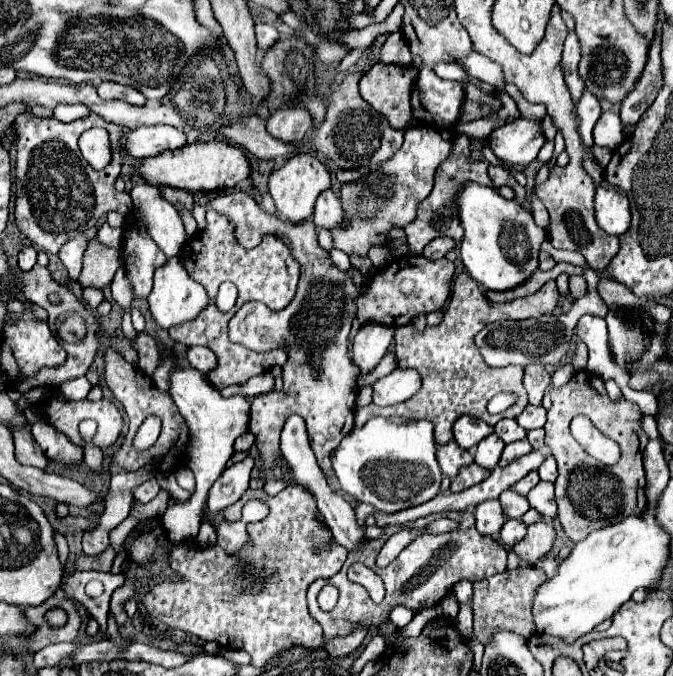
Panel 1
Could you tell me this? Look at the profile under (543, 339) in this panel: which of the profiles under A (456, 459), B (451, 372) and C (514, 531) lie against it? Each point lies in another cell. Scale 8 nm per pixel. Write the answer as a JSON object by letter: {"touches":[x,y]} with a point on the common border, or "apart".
{"A":"apart","B":{"touches":[499,320]},"C":"apart"}

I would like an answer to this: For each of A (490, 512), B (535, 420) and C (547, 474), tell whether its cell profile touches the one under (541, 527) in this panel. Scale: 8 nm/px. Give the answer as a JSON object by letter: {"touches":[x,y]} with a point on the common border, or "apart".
{"A":"apart","B":"apart","C":"apart"}

